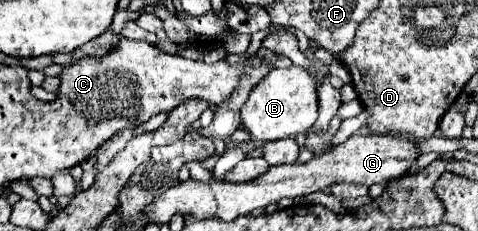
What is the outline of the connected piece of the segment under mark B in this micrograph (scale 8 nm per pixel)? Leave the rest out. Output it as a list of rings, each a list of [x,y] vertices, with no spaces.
[[[311,60],[311,70],[301,66],[277,68],[271,70],[249,94],[247,102],[241,108],[241,122],[249,134],[261,142],[273,142],[297,134],[305,134],[319,116],[319,98],[317,88],[319,82],[329,78],[329,62]]]

